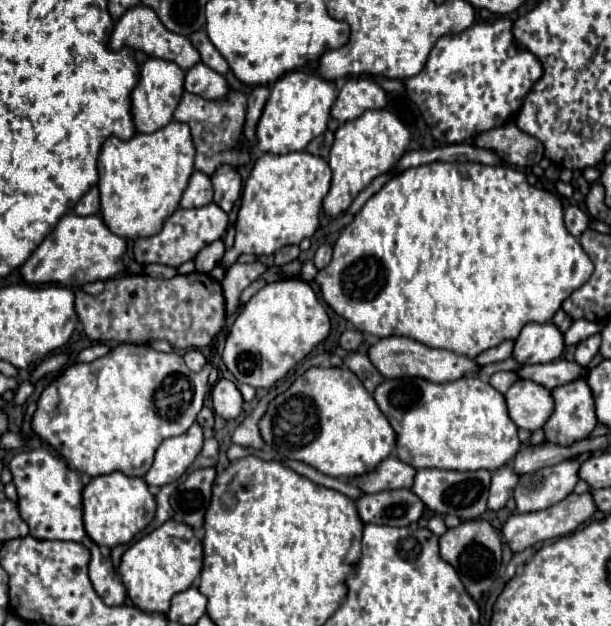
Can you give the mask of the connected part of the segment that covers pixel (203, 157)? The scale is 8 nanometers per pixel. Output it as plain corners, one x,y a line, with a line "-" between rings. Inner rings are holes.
230,91
226,99
222,101
208,101
200,95
194,93
184,93
174,117
182,123
190,125
192,137
194,137
194,145
196,145
196,161
194,167
206,175
212,175
220,165
224,163
232,163
232,165
244,165
248,163
248,147
246,147
246,139
242,135
244,129
244,121
246,121
246,95
240,91
-
236,145
242,145
240,153
236,149

